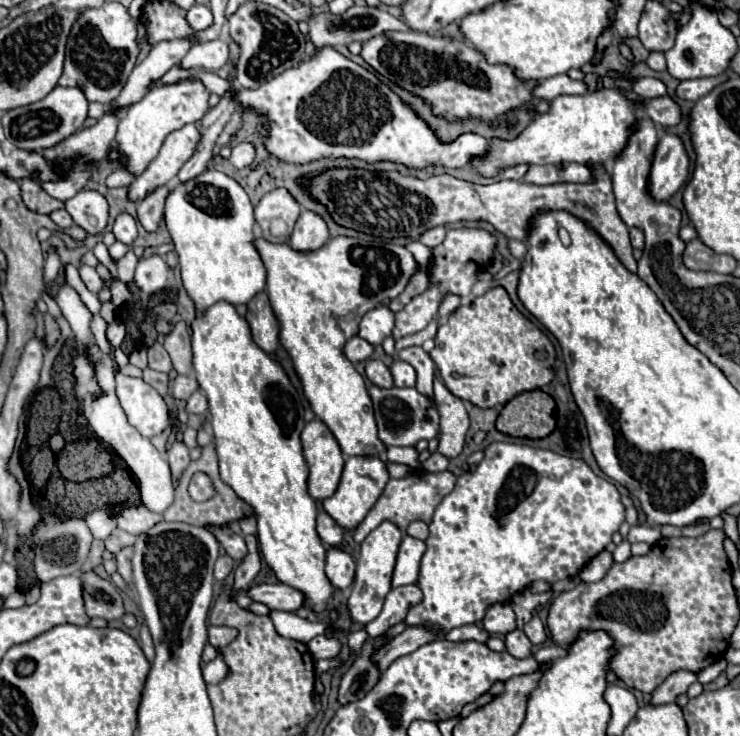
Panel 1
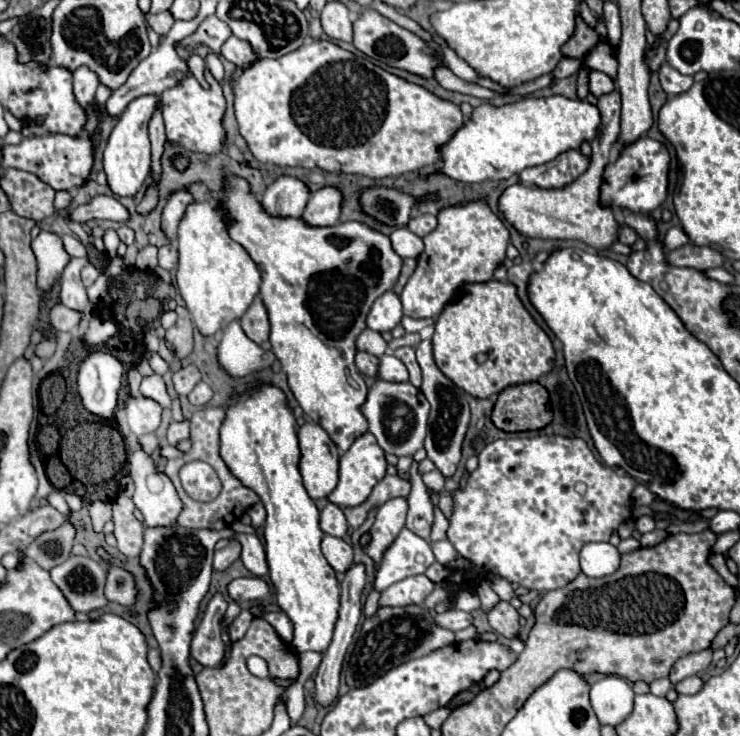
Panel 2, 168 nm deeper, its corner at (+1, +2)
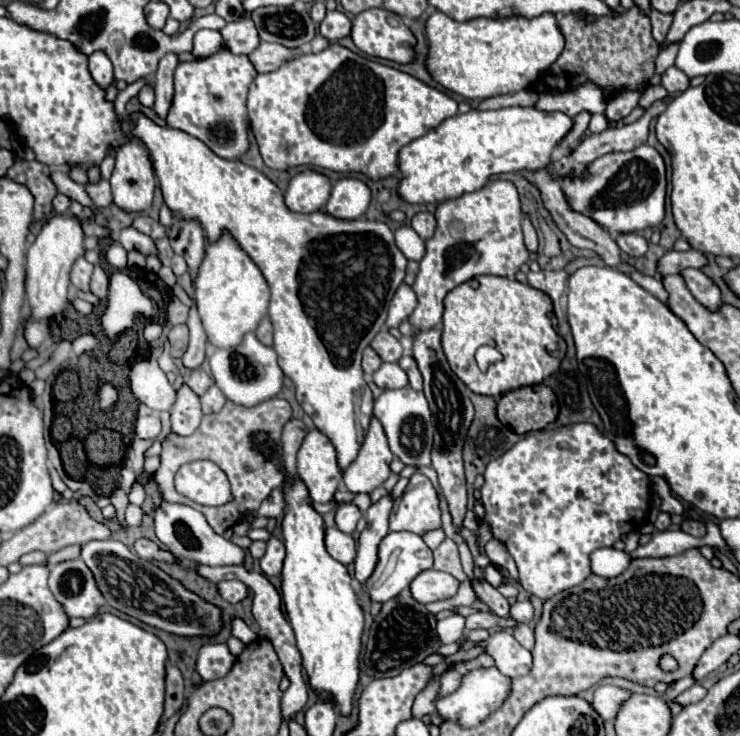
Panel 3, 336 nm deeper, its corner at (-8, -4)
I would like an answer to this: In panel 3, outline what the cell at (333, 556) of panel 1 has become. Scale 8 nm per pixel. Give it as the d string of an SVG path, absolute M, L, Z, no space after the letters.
M326 528L324 542L326 542L328 554L334 560L342 562L344 566L348 566L348 564L354 562L354 558L356 558L356 544L354 544L354 540L352 540L350 534L344 534L344 532L336 530L336 528Z

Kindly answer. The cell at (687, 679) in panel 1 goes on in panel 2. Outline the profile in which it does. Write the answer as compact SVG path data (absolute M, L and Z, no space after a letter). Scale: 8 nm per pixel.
M705 648L703 652L693 652L693 654L679 658L671 668L671 674L669 674L671 682L677 684L679 680L683 680L687 676L693 676L693 674L699 674L701 670L705 670L711 662L711 654L713 654L713 650Z

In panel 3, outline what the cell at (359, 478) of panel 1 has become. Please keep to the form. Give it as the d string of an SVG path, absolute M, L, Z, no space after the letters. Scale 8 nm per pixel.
M376 418L370 422L366 440L358 452L358 458L344 470L344 486L352 494L372 494L390 476L392 452L386 442L386 434Z

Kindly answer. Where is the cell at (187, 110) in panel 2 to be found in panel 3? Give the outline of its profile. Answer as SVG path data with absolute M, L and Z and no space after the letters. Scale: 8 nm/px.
M222 48L218 54L200 58L194 62L180 62L174 70L174 100L168 112L168 126L182 130L198 140L202 140L220 158L240 158L248 150L248 114L246 114L246 94L250 82L256 78L256 70L248 62L248 56L236 56Z

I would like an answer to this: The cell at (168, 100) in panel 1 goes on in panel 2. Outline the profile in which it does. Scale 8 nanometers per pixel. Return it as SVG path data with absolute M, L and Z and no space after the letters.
M139 96L139 98L131 100L131 104L127 104L123 116L119 118L117 126L113 128L113 132L109 136L103 164L105 164L107 184L113 190L113 194L117 194L117 196L135 196L141 190L141 186L151 170L151 144L149 144L149 136L147 136L147 124L149 124L149 118L153 114L157 100L159 100L157 96Z

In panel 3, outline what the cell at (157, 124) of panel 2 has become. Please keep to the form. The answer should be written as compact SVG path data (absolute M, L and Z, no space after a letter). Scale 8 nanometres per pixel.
M166 54L160 64L158 70L154 74L154 92L156 92L156 104L154 104L154 112L160 118L168 116L170 104L172 104L172 96L174 96L174 88L172 88L172 74L174 68L178 66L178 56L176 54Z

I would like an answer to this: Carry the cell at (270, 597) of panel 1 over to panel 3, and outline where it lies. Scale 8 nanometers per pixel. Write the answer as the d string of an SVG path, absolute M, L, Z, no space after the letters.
M224 580L218 582L218 590L222 594L224 600L228 600L230 604L238 604L248 596L248 586L242 584L240 580Z

